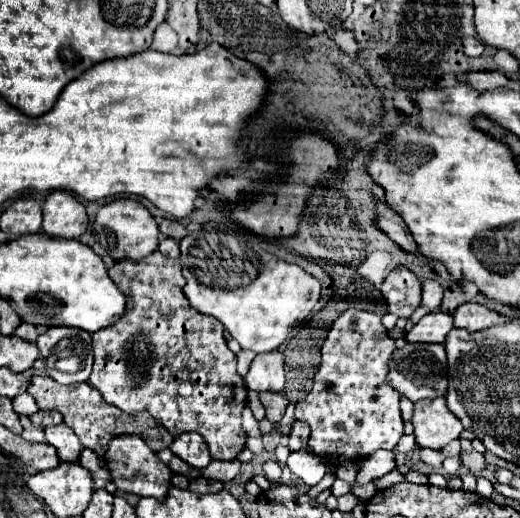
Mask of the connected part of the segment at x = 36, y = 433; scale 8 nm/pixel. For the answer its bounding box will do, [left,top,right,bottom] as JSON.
[21,416,45,442]

